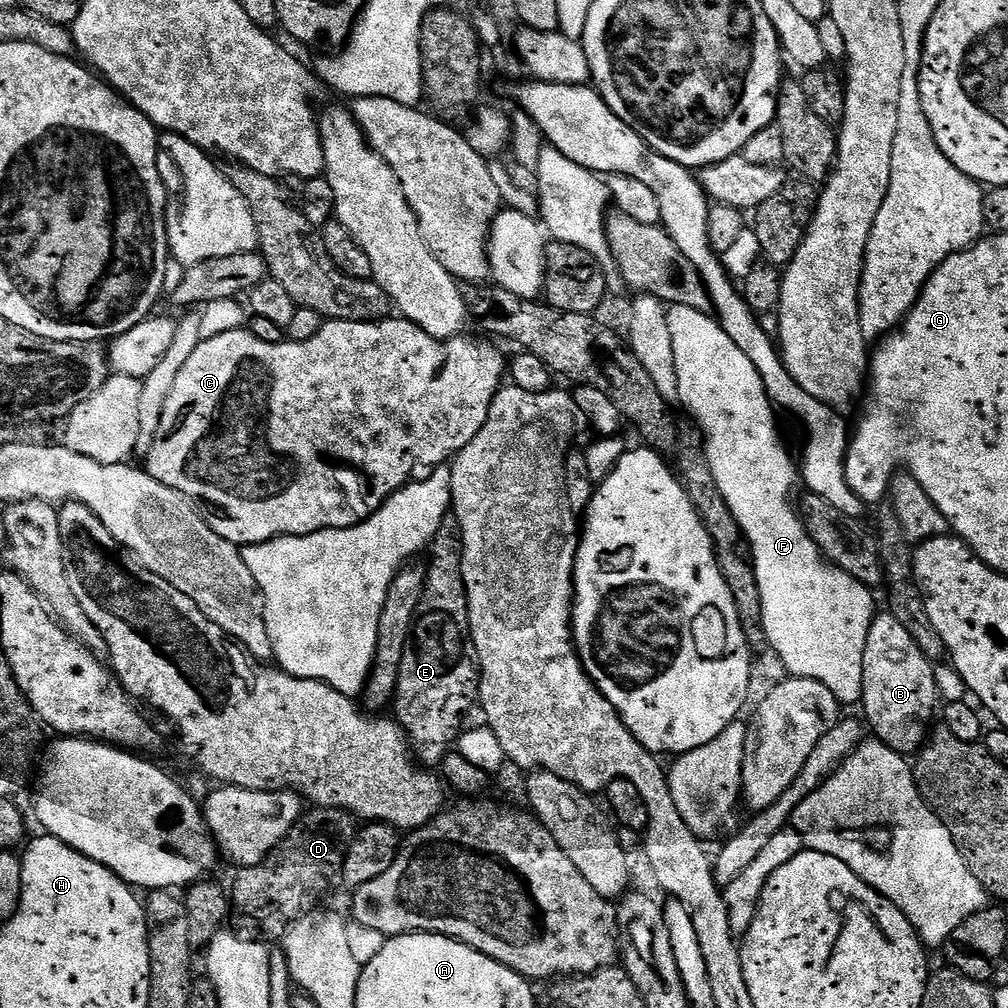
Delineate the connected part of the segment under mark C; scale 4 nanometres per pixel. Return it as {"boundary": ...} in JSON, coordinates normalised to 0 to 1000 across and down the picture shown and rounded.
{"boundary":[[[400,315],[379,317],[325,317],[304,339],[269,341],[252,335],[252,331],[237,325],[228,331],[216,331],[216,335],[199,337],[196,347],[188,356],[177,375],[173,375],[173,387],[165,395],[161,415],[157,419],[155,434],[145,449],[145,466],[156,476],[177,486],[189,496],[200,509],[202,517],[220,534],[229,540],[263,540],[275,532],[307,532],[321,524],[349,524],[358,516],[370,512],[385,497],[385,493],[410,475],[412,464],[428,466],[440,462],[468,438],[470,431],[478,427],[488,402],[488,396],[498,384],[496,376],[502,373],[502,355],[488,341],[475,341],[472,337],[449,335],[436,337],[411,319]]]}

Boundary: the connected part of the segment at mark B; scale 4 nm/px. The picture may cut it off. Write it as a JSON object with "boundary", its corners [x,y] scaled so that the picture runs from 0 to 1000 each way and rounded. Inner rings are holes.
{"boundary":[[[873,609],[863,621],[863,629],[859,633],[859,645],[855,653],[855,673],[857,674],[856,713],[860,721],[867,725],[868,733],[874,734],[880,742],[886,742],[894,748],[912,747],[917,741],[925,718],[925,705],[929,702],[929,667],[926,656],[920,655],[907,633],[903,633],[903,625],[891,617],[884,609]]]}

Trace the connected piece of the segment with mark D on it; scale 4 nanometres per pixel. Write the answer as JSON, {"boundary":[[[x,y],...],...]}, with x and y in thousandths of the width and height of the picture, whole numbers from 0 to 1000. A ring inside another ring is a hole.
{"boundary":[[[316,800],[303,805],[294,818],[279,833],[276,840],[258,857],[235,864],[234,874],[228,877],[228,897],[232,902],[233,924],[237,928],[255,935],[278,935],[285,929],[287,923],[301,909],[311,908],[314,904],[313,896],[325,885],[325,880],[338,868],[341,859],[341,848],[351,835],[355,824],[354,811],[337,802],[318,802]]]}

